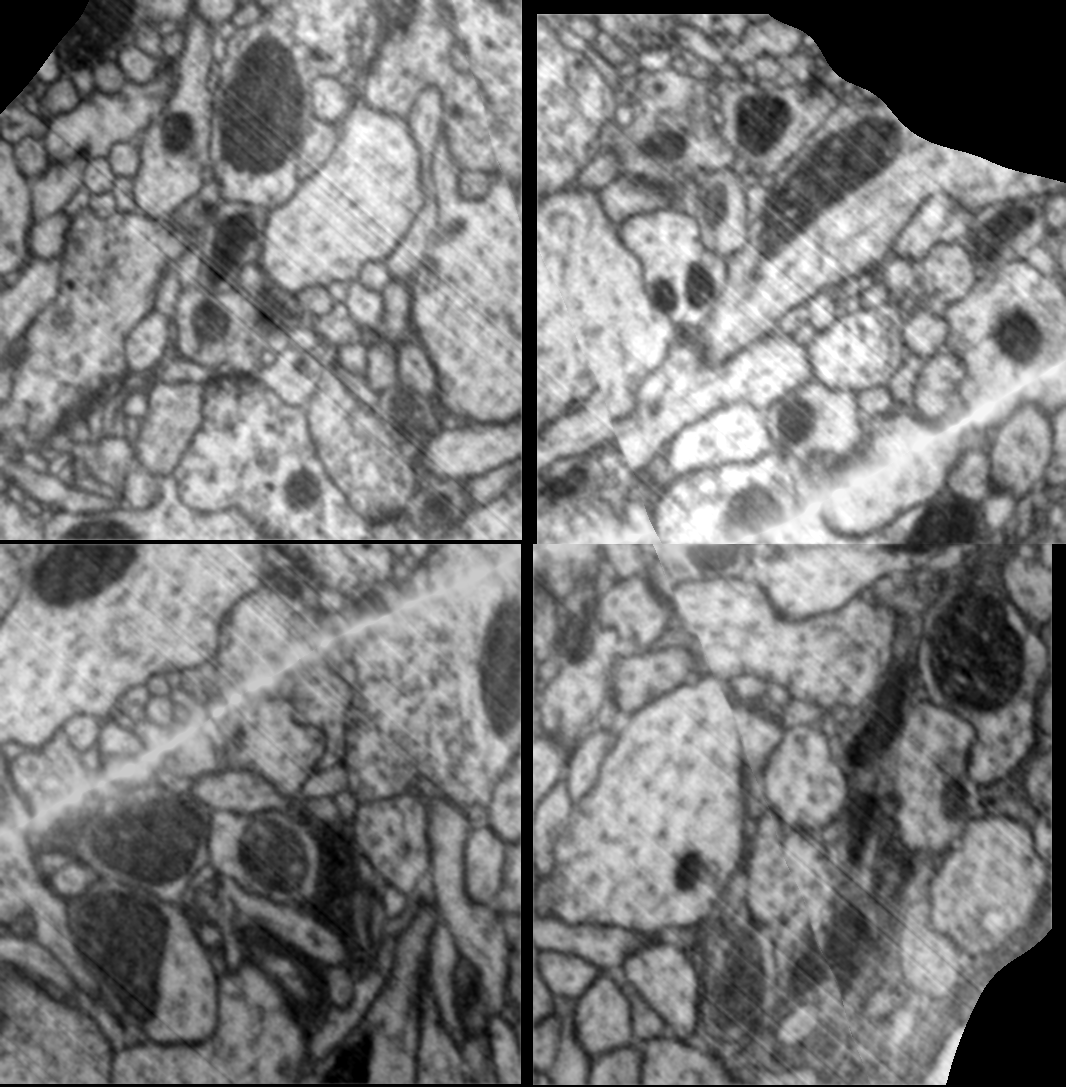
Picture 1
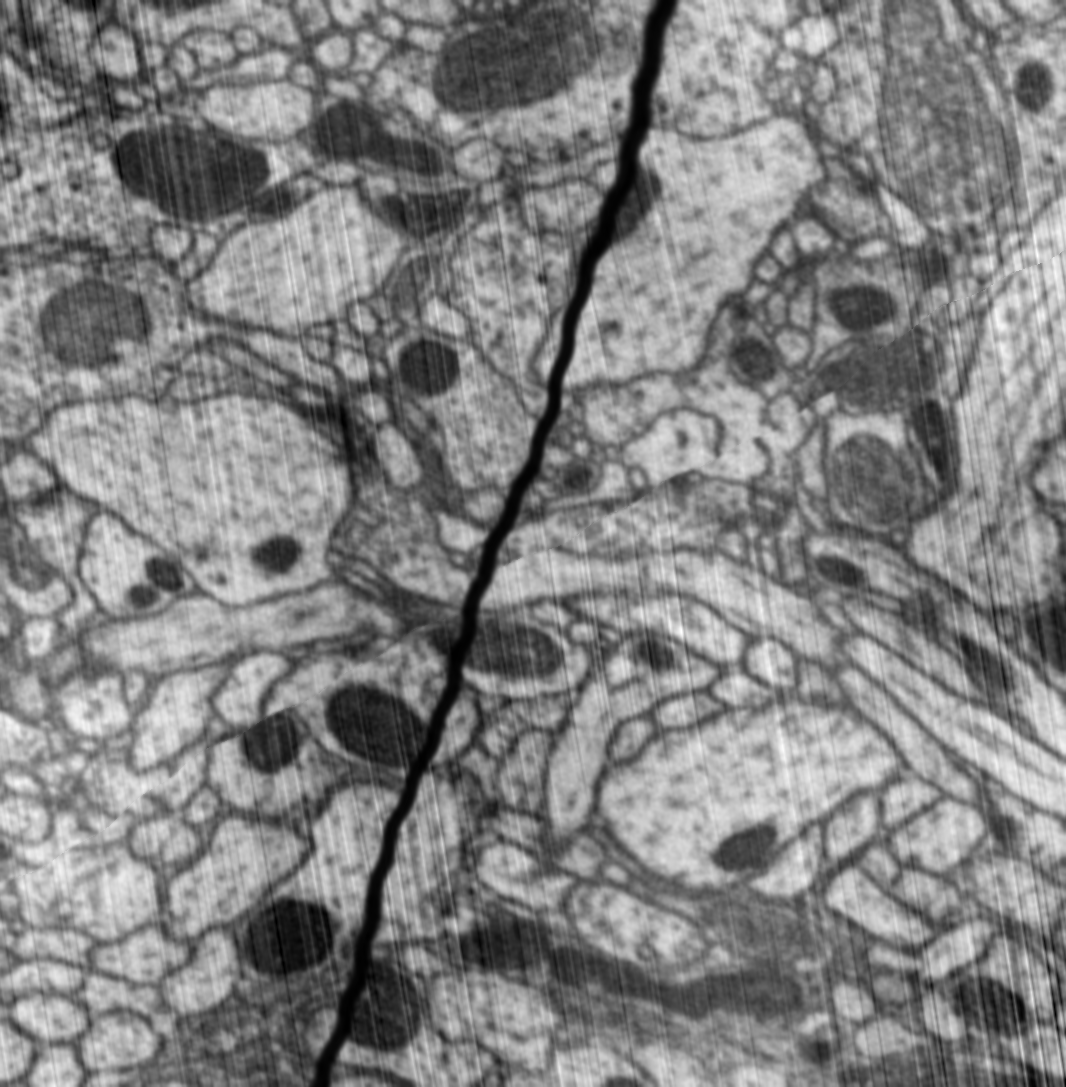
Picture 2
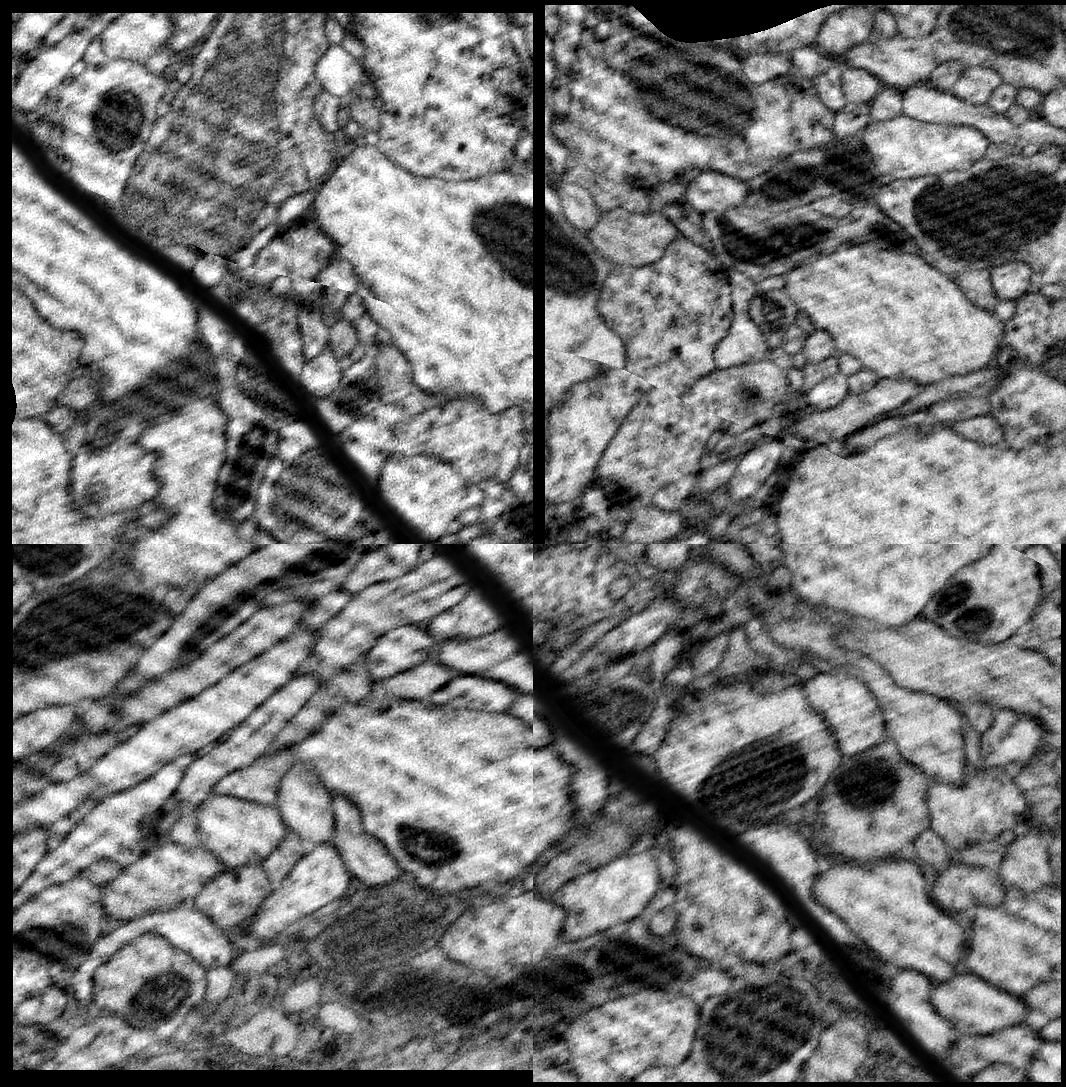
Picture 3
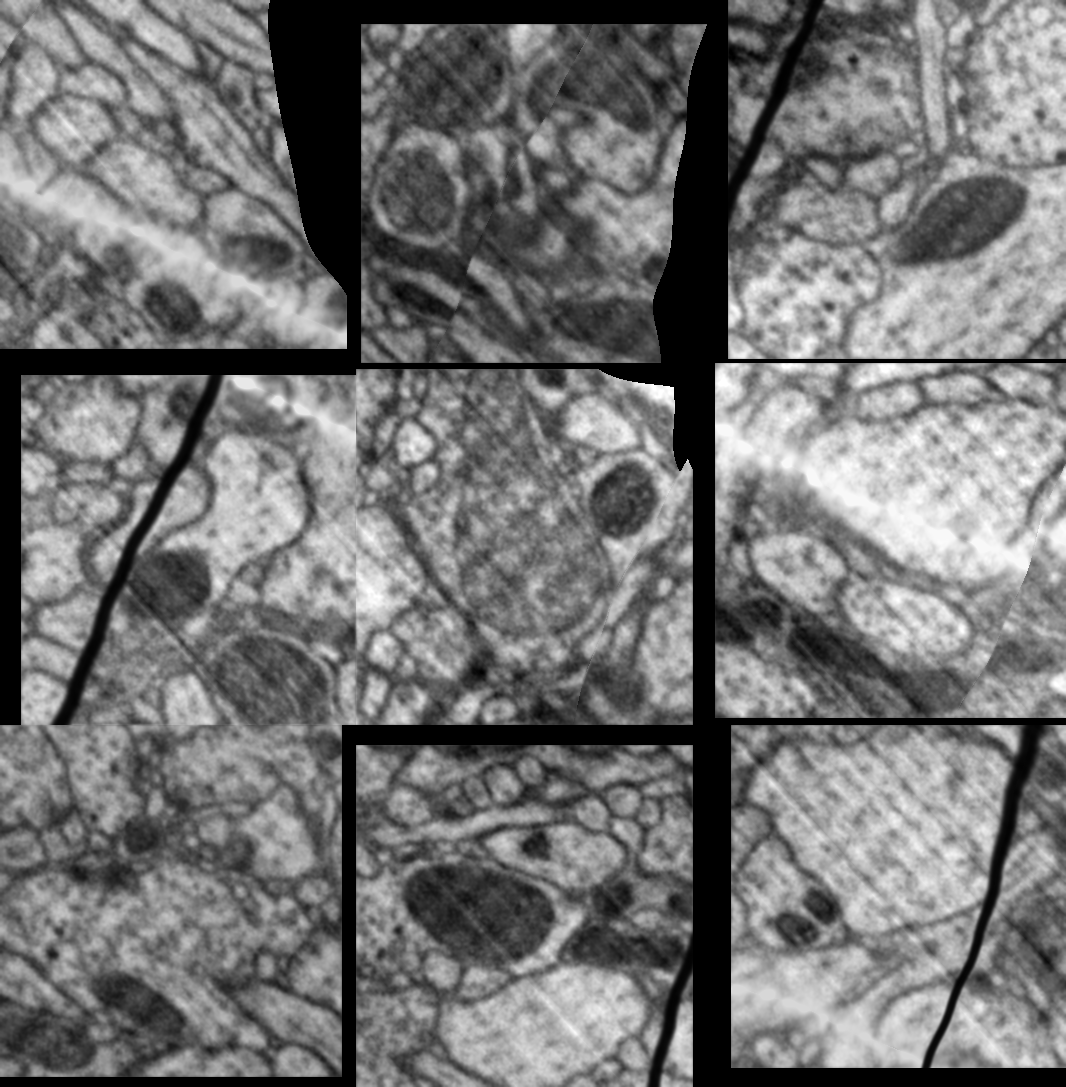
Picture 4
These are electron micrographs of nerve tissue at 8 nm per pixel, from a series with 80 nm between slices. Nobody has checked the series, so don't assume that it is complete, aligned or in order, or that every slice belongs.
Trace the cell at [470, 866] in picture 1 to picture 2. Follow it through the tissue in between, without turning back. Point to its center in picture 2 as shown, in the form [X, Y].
[768, 661]

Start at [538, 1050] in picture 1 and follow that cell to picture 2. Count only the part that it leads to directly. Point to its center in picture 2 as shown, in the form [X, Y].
[903, 800]

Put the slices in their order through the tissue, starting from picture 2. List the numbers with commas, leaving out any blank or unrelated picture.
2, 3, 4, 1

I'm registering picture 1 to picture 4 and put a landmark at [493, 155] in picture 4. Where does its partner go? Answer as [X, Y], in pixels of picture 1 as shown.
[210, 903]

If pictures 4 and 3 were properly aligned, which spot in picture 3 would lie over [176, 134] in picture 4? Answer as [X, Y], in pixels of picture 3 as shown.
[147, 831]

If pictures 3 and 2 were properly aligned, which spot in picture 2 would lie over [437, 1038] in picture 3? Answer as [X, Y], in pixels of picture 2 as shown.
[718, 1040]

